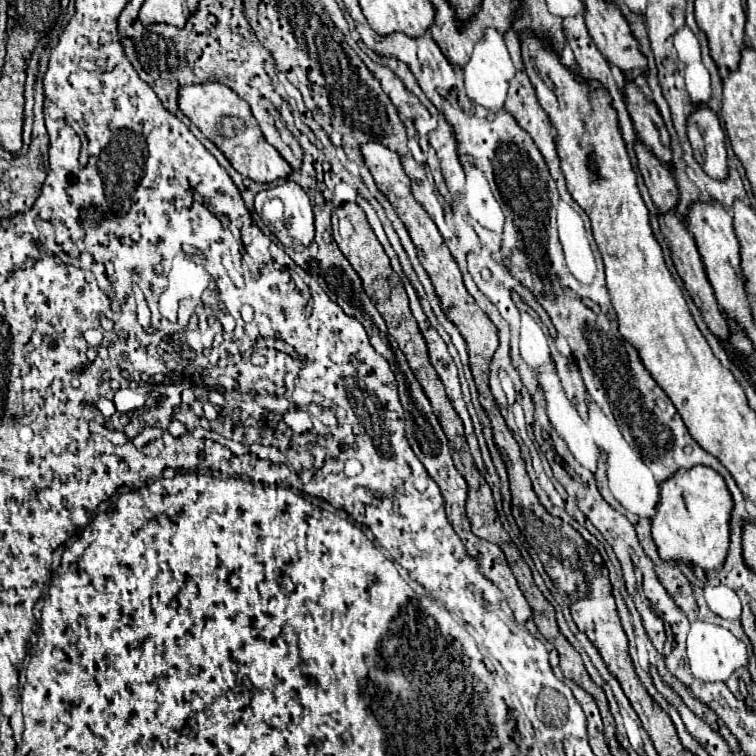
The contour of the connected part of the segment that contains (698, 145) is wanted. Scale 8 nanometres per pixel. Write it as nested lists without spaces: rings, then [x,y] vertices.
[[[696,109],[688,117],[688,137],[694,149],[696,161],[706,175],[724,181],[728,177],[726,159],[726,135],[712,109]]]

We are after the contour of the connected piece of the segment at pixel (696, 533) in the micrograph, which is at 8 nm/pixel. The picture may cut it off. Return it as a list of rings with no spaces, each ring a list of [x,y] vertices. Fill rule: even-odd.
[[[706,465],[682,469],[660,485],[660,501],[652,519],[652,537],[662,559],[676,559],[714,571],[726,559],[734,499],[718,471]]]

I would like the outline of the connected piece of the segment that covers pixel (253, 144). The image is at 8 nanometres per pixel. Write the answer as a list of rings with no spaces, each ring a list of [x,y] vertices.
[[[202,83],[180,89],[180,111],[226,155],[232,167],[252,181],[272,183],[286,179],[292,173],[292,167],[286,159],[264,139],[258,121],[254,119],[250,105],[238,97],[230,87],[222,83]]]

